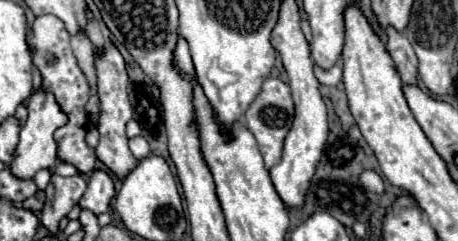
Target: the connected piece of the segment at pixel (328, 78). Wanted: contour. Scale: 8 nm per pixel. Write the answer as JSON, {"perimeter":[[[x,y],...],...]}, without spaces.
{"perimeter":[[[315,64],[315,74],[317,74],[319,82],[321,82],[321,84],[327,84],[327,86],[335,86],[335,84],[341,82],[341,66],[339,66],[339,64],[335,64],[335,66],[329,68],[329,70],[323,70],[323,68],[319,68],[319,66]]]}

